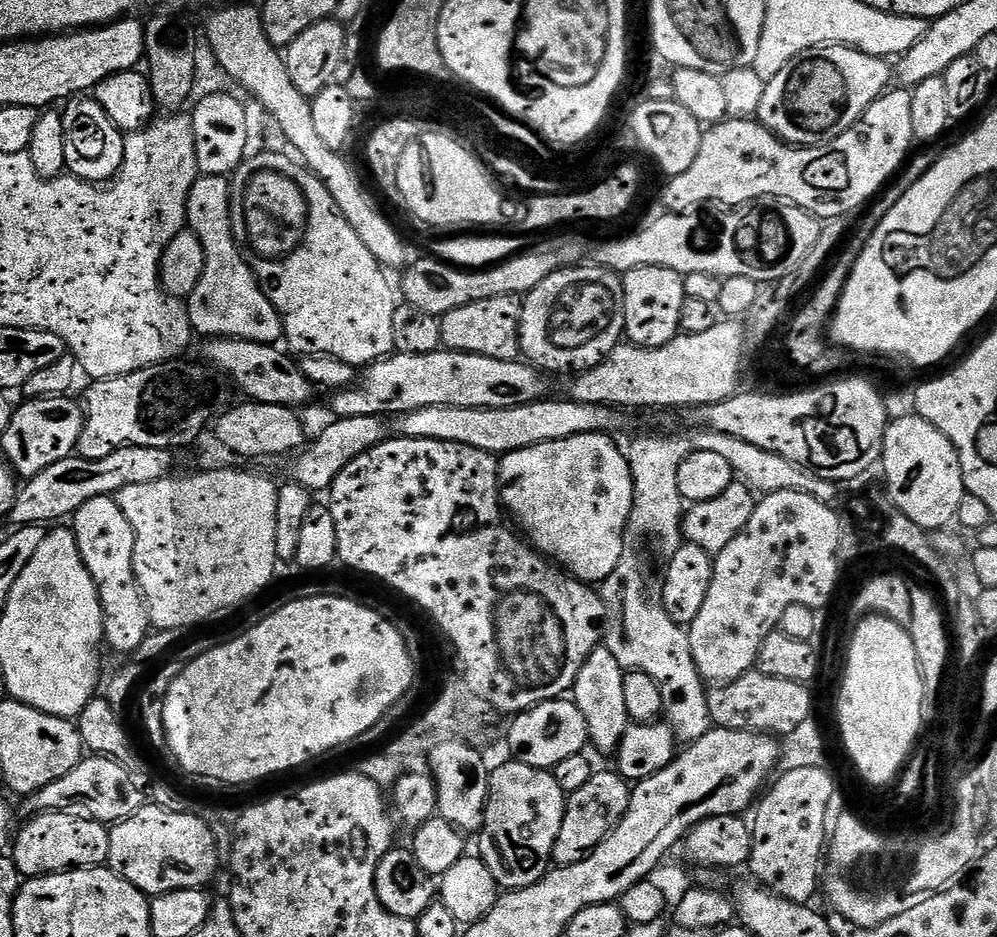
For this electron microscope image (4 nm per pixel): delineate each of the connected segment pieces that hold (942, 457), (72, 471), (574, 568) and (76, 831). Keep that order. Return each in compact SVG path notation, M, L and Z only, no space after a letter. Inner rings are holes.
M909 414L909 416L900 416L891 421L887 430L884 432L884 455L882 457L882 469L884 468L884 480L888 483L888 492L886 488L886 496L892 499L891 503L896 507L902 514L906 514L907 518L910 518L912 522L916 522L918 526L925 530L932 530L932 528L940 528L936 530L944 530L949 523L950 525L955 521L956 515L958 514L958 506L962 503L964 497L964 479L962 478L962 466L960 465L960 459L956 453L955 446L950 443L946 438L946 434L942 434L942 430L938 430L930 422L926 422L922 417Z
M130 446L116 448L106 458L87 460L79 454L66 457L62 462L54 462L54 466L46 466L42 474L29 476L17 491L16 501L10 513L13 525L26 524L51 525L63 518L71 517L90 500L98 496L112 496L126 486L140 486L142 482L158 482L167 480L173 475L172 467L176 460L173 449L147 448L146 446Z
M591 432L565 440L551 440L542 442L538 446L530 446L520 451L505 453L500 463L500 497L503 507L509 512L514 512L521 524L528 530L527 539L537 552L551 558L557 565L563 566L575 579L583 580L589 585L596 586L618 566L620 559L624 557L626 547L626 533L628 531L628 519L632 513L632 499L634 498L634 486L632 475L628 465L627 455L612 441L611 435L603 432Z
M42 812L27 821L24 829L15 833L10 844L10 858L16 864L21 877L49 876L51 872L71 872L73 868L99 868L107 865L110 854L109 829L89 816L77 816L75 812Z

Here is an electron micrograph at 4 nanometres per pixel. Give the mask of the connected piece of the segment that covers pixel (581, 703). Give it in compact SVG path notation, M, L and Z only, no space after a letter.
M598 647L584 659L582 670L570 693L571 699L576 701L578 710L582 710L582 718L586 718L591 747L601 748L608 754L615 753L619 748L620 739L626 734L630 723L626 710L626 698L622 695L625 671L626 669L618 662L618 658L614 658L609 648Z

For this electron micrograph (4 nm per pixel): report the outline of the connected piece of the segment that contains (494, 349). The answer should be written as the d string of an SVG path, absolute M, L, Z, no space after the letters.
M499 296L498 298L482 298L482 302L470 302L466 306L458 306L440 317L442 326L443 347L454 352L482 354L486 358L499 360L521 359L520 351L520 310L522 304L515 296Z

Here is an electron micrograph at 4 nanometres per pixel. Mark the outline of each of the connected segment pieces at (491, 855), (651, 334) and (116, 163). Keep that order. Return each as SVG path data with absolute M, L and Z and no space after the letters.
M509 759L508 764L500 764L491 769L488 777L488 801L486 818L480 827L478 855L486 862L490 874L494 874L501 889L525 888L534 886L553 867L554 842L558 842L558 830L562 830L564 801L566 793L546 768L526 766L522 762Z
M643 264L640 268L623 273L622 279L624 281L624 336L627 343L637 344L639 348L657 348L673 340L680 332L682 302L686 299L684 276L669 268Z
M73 98L63 105L62 115L66 126L66 169L85 182L103 182L115 177L122 166L125 133L110 122L95 98Z

